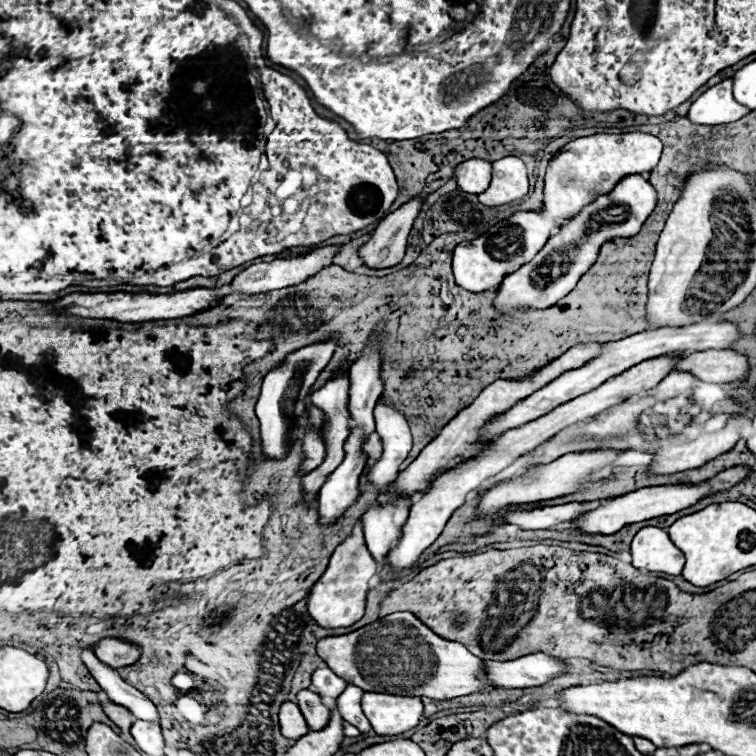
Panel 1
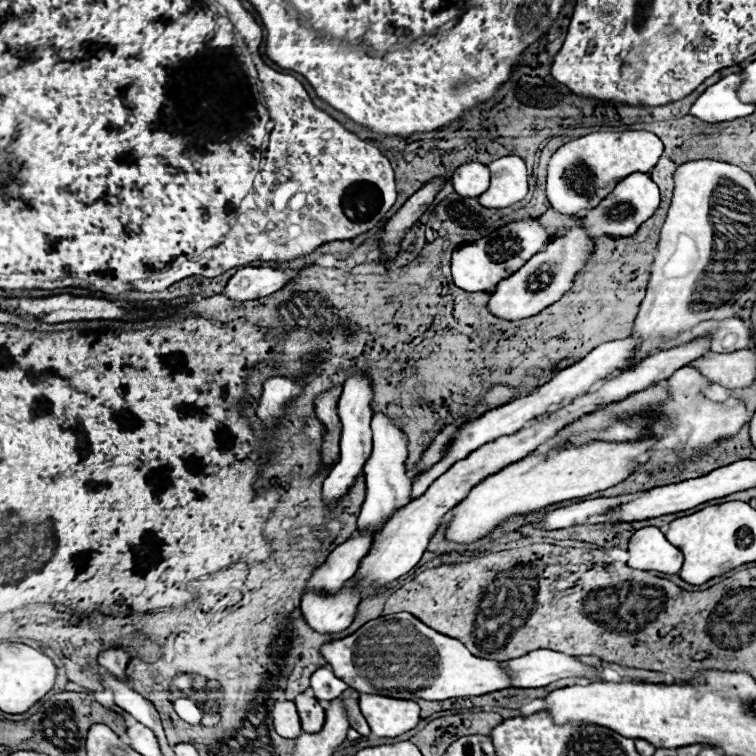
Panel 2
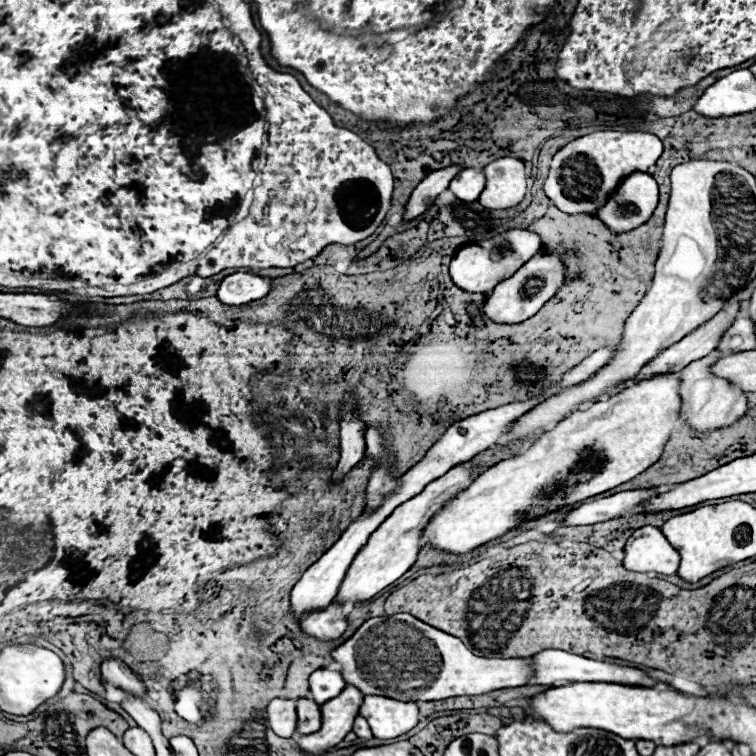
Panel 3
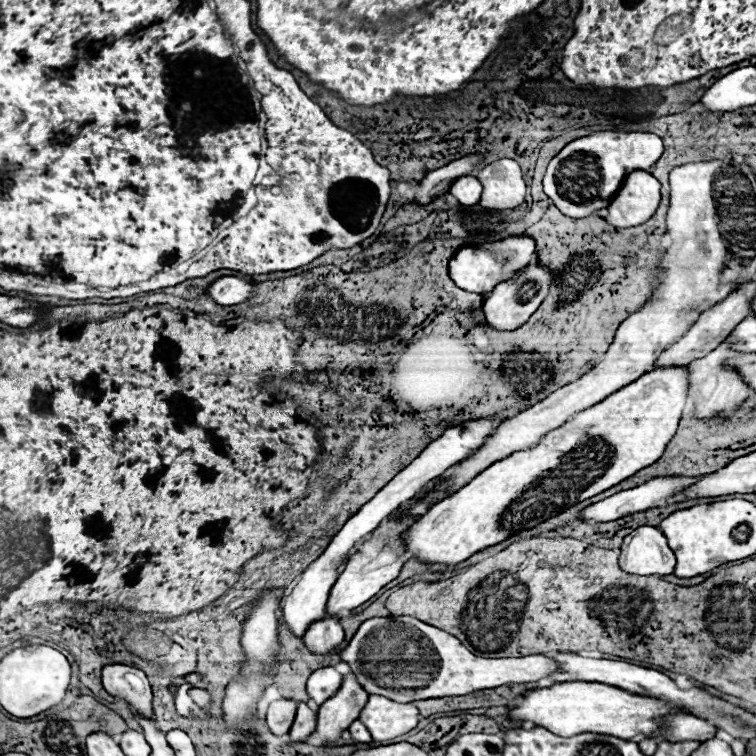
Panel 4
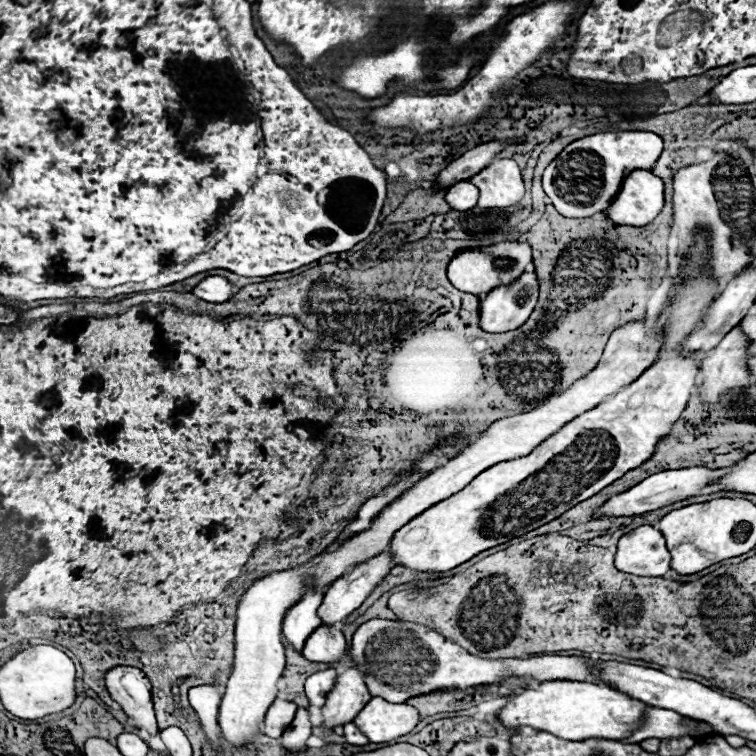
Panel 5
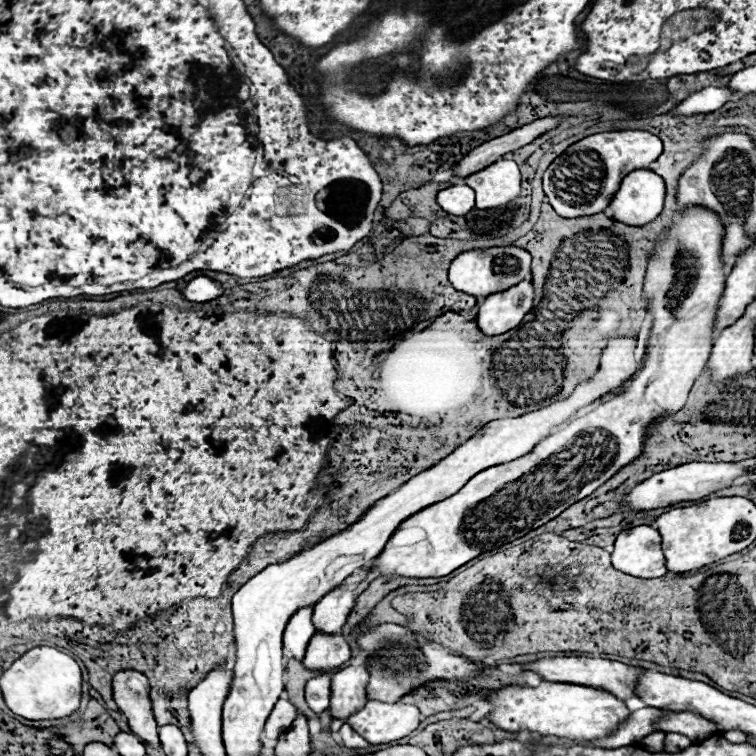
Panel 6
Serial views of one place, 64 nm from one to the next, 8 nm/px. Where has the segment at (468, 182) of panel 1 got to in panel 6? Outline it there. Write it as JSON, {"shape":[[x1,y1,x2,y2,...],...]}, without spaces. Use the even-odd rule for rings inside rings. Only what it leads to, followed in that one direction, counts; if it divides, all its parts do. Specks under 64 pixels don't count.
{"shape":[[466,184,460,186,450,186,446,190,440,190,436,196,436,202,440,204,442,210,454,216,464,216,474,208,474,190,468,188]]}

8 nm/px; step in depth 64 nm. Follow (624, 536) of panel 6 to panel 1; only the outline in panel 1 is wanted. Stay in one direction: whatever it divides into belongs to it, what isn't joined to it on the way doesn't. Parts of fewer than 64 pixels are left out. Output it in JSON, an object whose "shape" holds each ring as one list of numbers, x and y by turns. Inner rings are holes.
{"shape":[[646,526,636,532,632,540,632,566,648,572,664,572,680,576,684,568,684,554,670,542,662,528]]}

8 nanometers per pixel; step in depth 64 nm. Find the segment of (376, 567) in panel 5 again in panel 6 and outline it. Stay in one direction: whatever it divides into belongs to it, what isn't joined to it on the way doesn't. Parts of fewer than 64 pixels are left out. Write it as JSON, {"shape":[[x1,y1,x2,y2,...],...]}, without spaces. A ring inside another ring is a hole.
{"shape":[[364,568,356,570,314,606,312,622,316,632,324,632,330,636,342,632,346,618,356,602,358,588,366,588,366,574,368,572,364,572]]}

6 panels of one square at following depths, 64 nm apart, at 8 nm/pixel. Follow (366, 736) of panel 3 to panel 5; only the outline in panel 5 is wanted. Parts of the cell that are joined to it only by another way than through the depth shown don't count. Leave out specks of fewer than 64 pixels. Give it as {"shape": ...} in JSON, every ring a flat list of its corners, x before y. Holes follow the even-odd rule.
{"shape":[[354,724,344,726,344,738,346,738,346,742,352,744,352,746,366,746,366,744,368,744,368,738,366,738]]}

